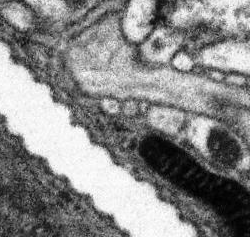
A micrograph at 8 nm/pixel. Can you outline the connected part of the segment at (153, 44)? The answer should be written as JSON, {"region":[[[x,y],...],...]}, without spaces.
{"region":[[[158,24],[154,27],[154,31],[137,46],[136,58],[146,67],[169,65],[170,59],[179,50],[186,49],[189,42],[200,38],[203,34],[217,36],[218,31],[208,29],[206,25],[189,31],[178,31],[172,25]]]}

